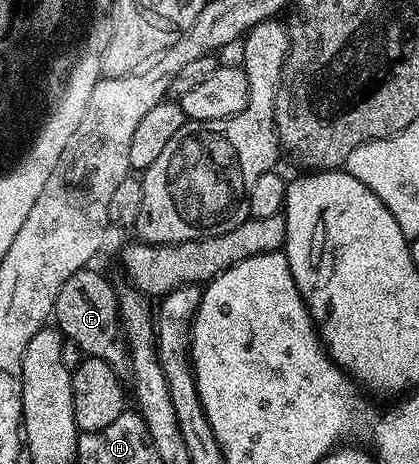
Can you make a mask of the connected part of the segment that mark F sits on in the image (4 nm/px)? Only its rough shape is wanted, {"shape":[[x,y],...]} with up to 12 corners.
{"shape":[[89,266],[62,282],[54,324],[85,357],[128,368],[118,292]]}

